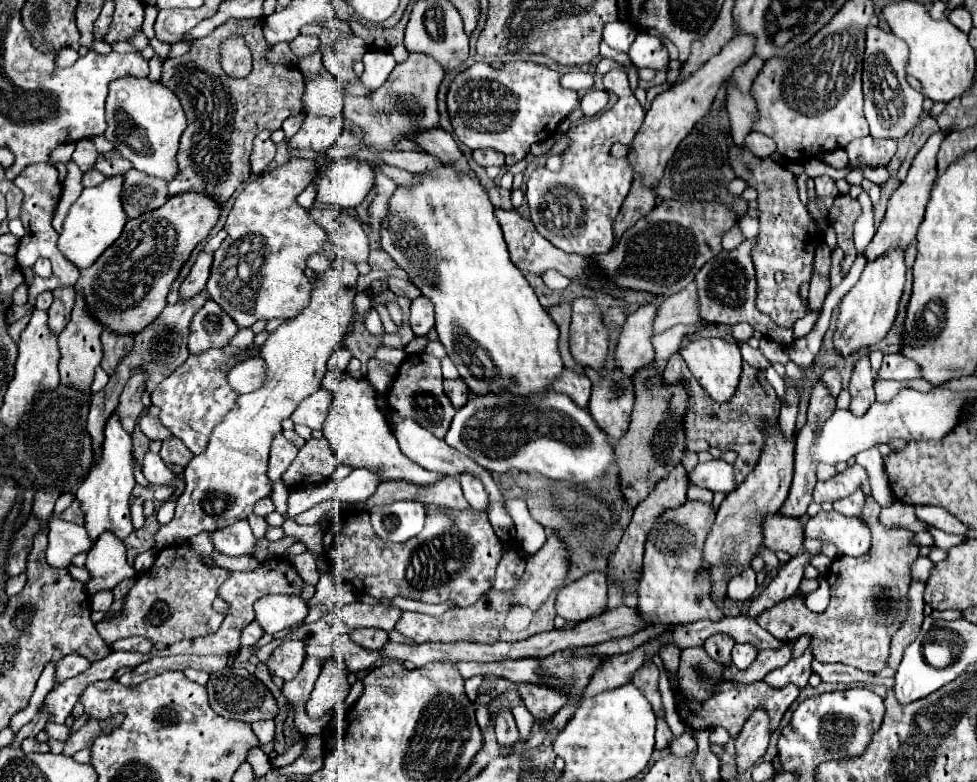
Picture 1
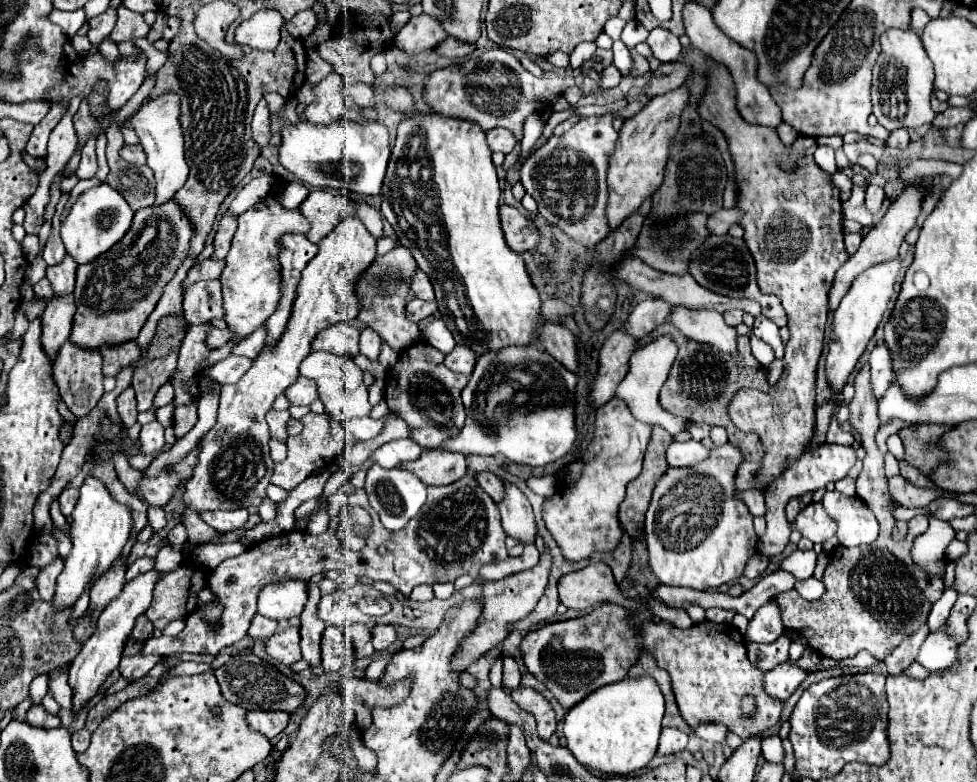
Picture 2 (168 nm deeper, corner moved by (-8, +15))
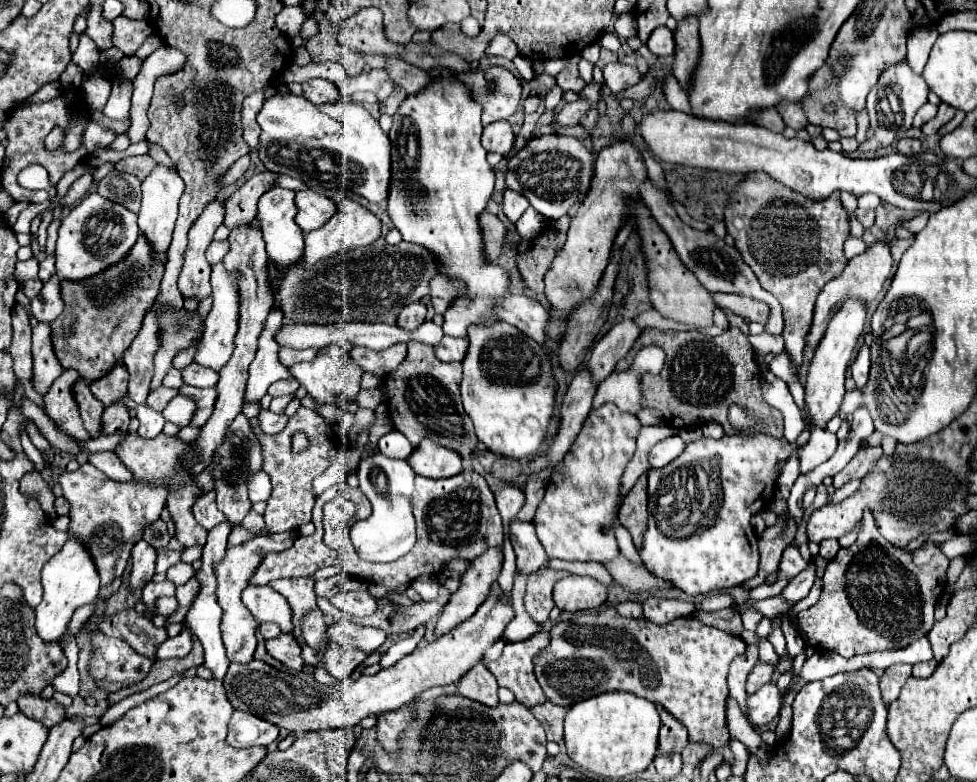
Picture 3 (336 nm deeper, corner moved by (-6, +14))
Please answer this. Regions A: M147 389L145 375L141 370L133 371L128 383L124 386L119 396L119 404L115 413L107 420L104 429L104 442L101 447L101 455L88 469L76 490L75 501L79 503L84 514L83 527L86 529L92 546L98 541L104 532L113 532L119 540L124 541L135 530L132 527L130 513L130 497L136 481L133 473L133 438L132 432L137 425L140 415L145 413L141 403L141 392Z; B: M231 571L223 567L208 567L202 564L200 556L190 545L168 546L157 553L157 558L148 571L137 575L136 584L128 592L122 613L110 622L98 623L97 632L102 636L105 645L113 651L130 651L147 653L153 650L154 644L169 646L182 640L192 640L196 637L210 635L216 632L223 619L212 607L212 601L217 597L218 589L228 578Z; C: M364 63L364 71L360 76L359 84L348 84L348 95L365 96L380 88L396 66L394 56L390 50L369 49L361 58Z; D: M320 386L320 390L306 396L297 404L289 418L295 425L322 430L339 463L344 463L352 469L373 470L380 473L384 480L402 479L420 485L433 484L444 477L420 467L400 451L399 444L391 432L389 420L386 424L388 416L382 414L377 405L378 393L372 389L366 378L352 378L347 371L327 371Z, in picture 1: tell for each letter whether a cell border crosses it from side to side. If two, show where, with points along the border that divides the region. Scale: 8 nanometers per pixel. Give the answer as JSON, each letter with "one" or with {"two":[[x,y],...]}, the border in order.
{"A":{"two":[[115,413],[119,424],[131,435]]},"B":{"two":[[154,643],[147,637],[134,635],[117,639],[110,645]]},"C":"one","D":{"two":[[320,387],[331,396],[331,403],[328,406],[327,415],[322,422],[321,429]]}}

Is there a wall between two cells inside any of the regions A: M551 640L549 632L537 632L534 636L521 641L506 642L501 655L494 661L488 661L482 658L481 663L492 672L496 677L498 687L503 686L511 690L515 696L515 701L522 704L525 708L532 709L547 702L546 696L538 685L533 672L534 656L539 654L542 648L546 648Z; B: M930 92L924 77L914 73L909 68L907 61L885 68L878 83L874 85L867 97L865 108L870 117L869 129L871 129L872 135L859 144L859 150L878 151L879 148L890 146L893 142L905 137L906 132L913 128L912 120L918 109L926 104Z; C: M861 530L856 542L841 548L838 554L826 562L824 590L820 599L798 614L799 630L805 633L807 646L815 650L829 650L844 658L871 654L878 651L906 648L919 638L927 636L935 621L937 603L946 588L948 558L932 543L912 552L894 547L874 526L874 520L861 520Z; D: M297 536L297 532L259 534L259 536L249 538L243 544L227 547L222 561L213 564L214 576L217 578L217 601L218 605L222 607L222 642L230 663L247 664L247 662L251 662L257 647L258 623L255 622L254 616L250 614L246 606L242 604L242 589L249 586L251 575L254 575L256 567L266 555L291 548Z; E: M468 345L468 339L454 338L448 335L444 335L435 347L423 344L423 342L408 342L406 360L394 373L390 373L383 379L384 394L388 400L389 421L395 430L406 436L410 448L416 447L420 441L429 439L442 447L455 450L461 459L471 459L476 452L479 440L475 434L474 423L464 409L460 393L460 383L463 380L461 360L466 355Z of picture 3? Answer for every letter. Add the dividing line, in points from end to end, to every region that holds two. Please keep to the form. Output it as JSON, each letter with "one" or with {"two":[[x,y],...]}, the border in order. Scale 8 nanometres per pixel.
{"A":"one","B":"one","C":"one","D":"one","E":{"two":[[435,347],[434,354],[440,360],[460,362]]}}

